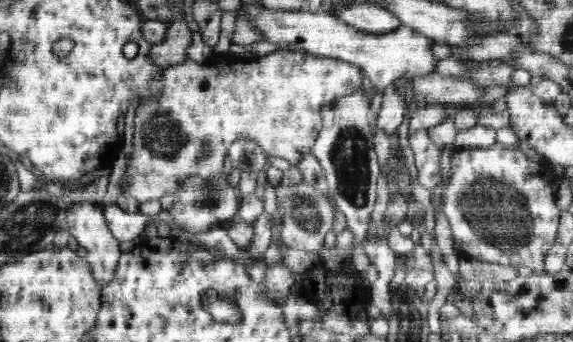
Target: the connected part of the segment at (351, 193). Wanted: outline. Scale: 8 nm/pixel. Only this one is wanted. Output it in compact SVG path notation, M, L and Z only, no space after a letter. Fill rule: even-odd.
M359 86L354 93L336 99L331 105L323 107L323 126L311 149L311 154L323 168L322 172L336 207L346 218L347 229L354 234L354 247L349 264L360 277L366 276L370 265L373 264L361 245L370 225L370 214L374 211L377 181L381 172L372 144L375 116L371 113L370 101L366 98L362 86Z

